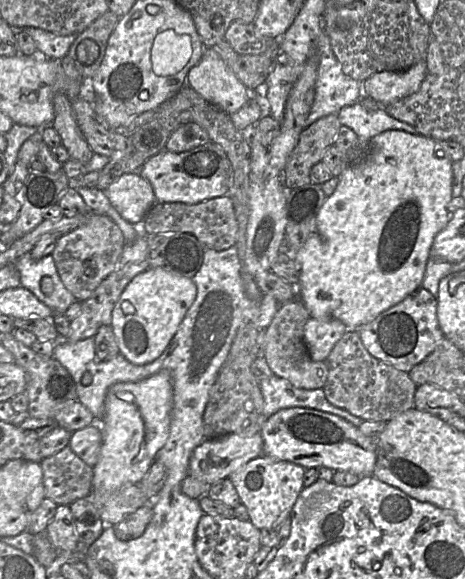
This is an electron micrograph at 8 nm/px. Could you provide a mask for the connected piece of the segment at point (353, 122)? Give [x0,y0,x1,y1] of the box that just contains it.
[337,102,417,141]

